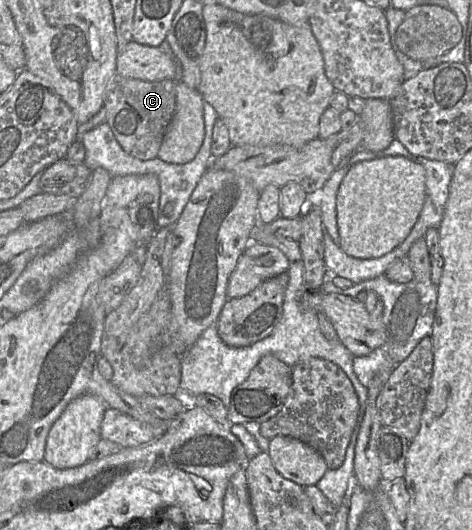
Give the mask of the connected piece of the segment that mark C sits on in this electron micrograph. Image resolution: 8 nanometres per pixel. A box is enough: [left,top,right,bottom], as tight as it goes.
[103,74,176,160]

